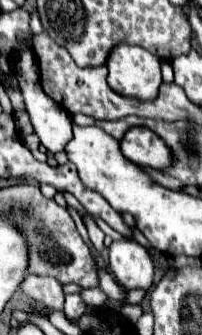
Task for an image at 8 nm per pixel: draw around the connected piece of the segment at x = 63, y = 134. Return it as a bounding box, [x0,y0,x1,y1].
[16,53,72,153]

